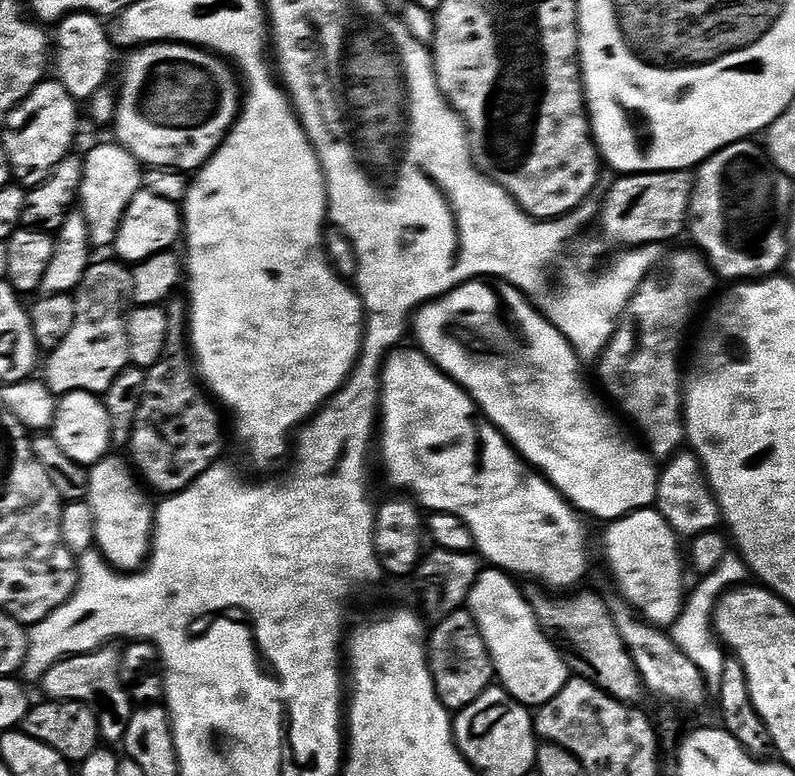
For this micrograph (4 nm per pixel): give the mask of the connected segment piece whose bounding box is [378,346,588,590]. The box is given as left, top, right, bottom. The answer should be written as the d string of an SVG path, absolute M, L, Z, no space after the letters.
M401 346L391 354L388 355L387 360L384 362L383 369L380 374L380 414L378 417L378 456L380 452L380 456L384 459L384 472L388 475L388 480L393 484L396 488L401 488L401 493L407 494L421 509L427 510L429 513L433 512L445 512L446 514L454 514L454 518L462 518L462 522L466 522L466 526L470 526L470 534L474 534L474 542L476 543L475 551L478 553L481 561L487 562L493 568L499 568L502 572L507 572L509 576L513 578L521 578L520 576L525 576L526 579L532 580L528 582L535 582L537 585L543 586L548 590L576 590L581 587L580 584L584 580L584 575L588 572L588 532L584 529L585 521L582 519L581 513L577 512L575 508L572 507L571 504L568 503L567 500L564 499L564 495L562 495L557 488L554 487L550 481L545 480L543 476L540 475L539 472L533 470L525 461L522 459L519 452L516 451L515 448L509 444L506 437L504 437L503 432L500 429L495 428L492 424L491 420L488 419L487 416L484 415L483 412L480 411L476 406L476 401L472 399L471 396L468 395L467 392L464 391L463 388L460 387L459 384L456 383L455 380L452 380L446 373L443 372L440 368L436 367L435 364L432 363L431 359L427 355L424 356L419 352L416 348L408 348L409 346Z

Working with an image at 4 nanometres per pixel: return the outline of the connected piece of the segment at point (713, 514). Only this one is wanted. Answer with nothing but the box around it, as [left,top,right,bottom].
[655,450,722,538]

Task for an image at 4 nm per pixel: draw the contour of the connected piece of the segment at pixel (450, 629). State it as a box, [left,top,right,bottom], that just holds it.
[427,610,494,710]

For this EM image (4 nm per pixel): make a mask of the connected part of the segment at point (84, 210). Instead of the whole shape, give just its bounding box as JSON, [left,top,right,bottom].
[78,142,145,249]

